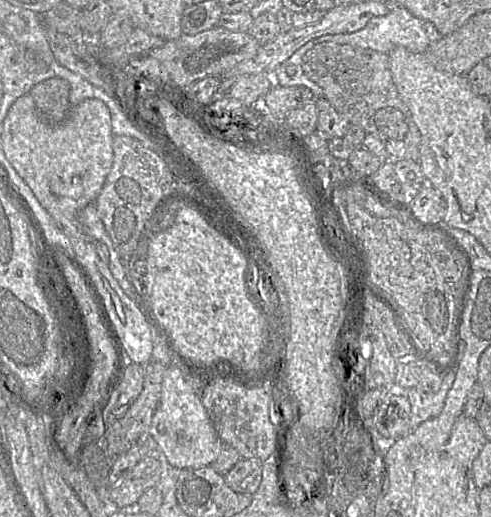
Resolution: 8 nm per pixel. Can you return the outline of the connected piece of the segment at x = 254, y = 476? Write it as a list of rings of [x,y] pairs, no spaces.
[[[241,458],[224,476],[225,481],[235,492],[253,495],[262,479],[262,463]]]

